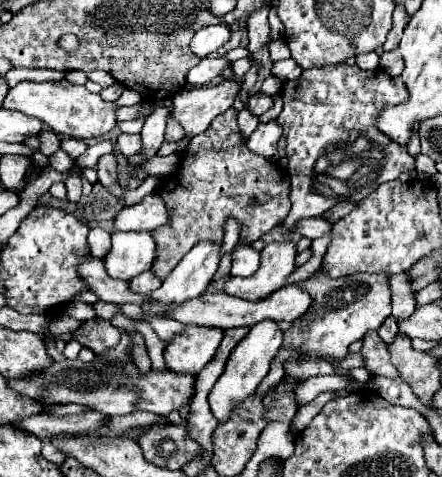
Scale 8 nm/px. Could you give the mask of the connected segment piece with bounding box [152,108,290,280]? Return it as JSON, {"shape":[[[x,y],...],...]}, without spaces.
{"shape":[[[226,110],[212,120],[206,134],[194,136],[180,156],[180,174],[170,174],[164,180],[164,202],[170,210],[170,224],[154,230],[158,256],[152,272],[166,278],[184,254],[200,240],[222,242],[224,220],[238,218],[242,224],[240,238],[256,242],[262,234],[282,222],[290,210],[290,176],[288,172],[256,154],[250,154],[244,136],[236,124],[238,112]]]}

